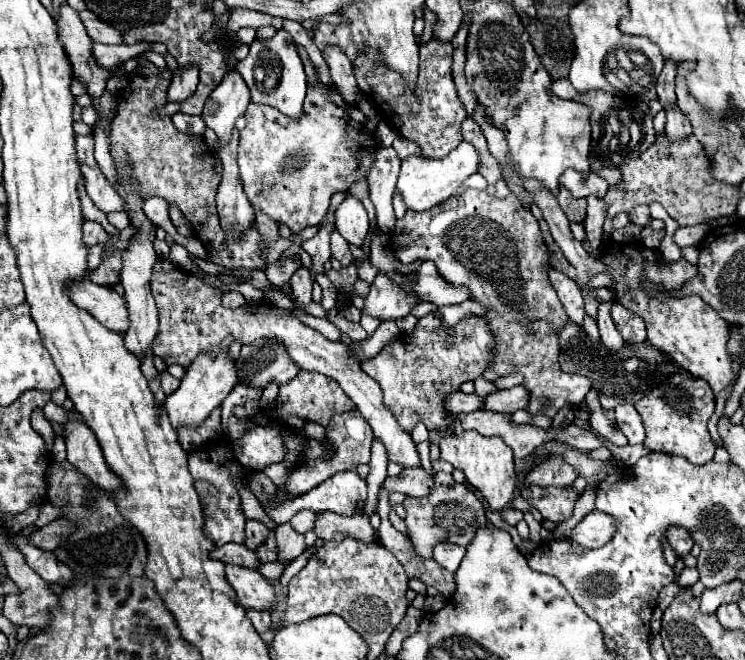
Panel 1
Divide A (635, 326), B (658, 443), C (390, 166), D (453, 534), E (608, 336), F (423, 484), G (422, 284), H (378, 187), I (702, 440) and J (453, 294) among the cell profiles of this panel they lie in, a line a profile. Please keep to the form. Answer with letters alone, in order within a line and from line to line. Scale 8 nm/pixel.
A
B I
C H
D
E
F
G J

